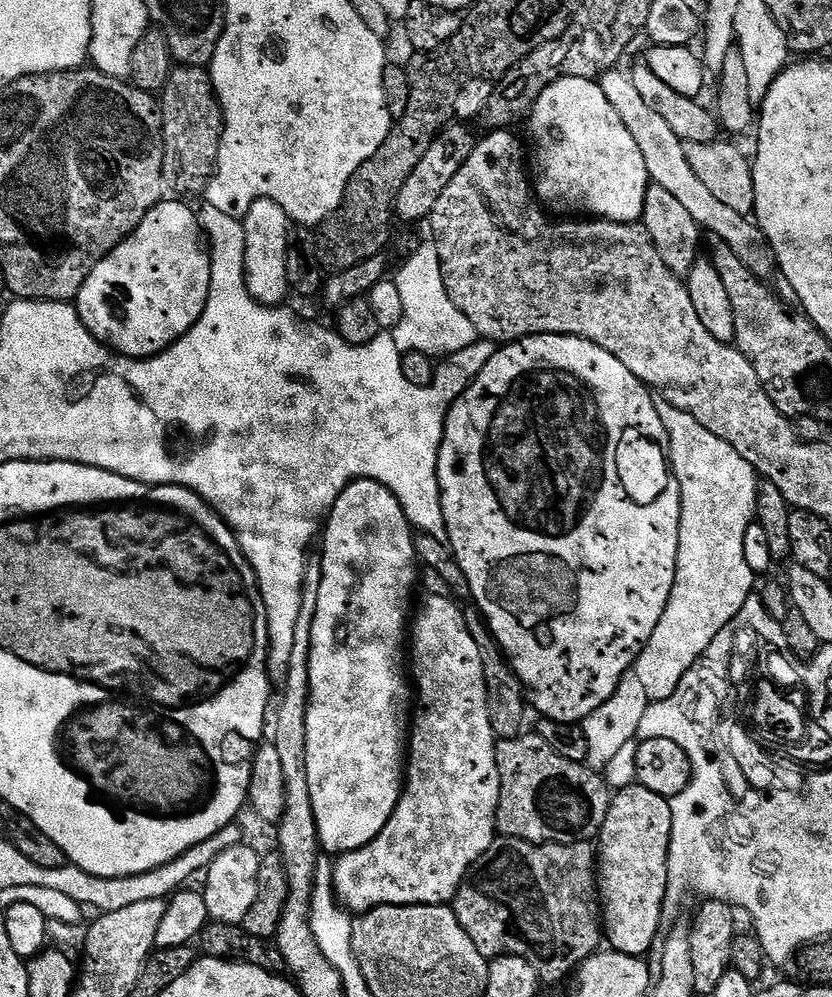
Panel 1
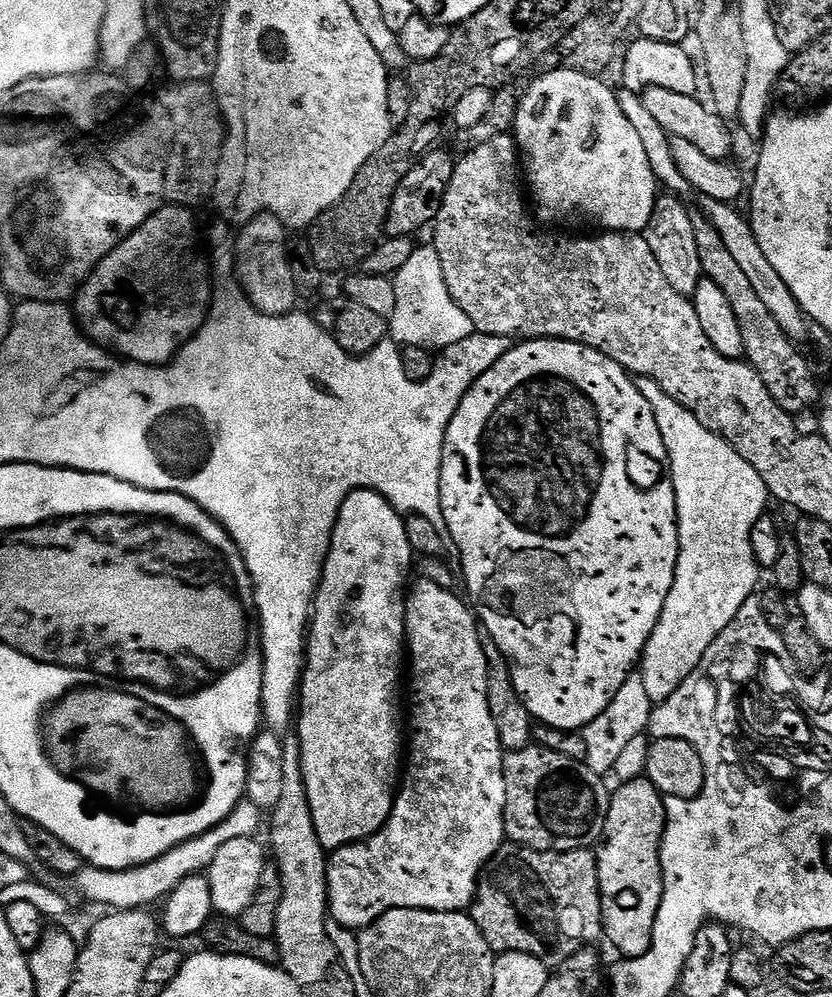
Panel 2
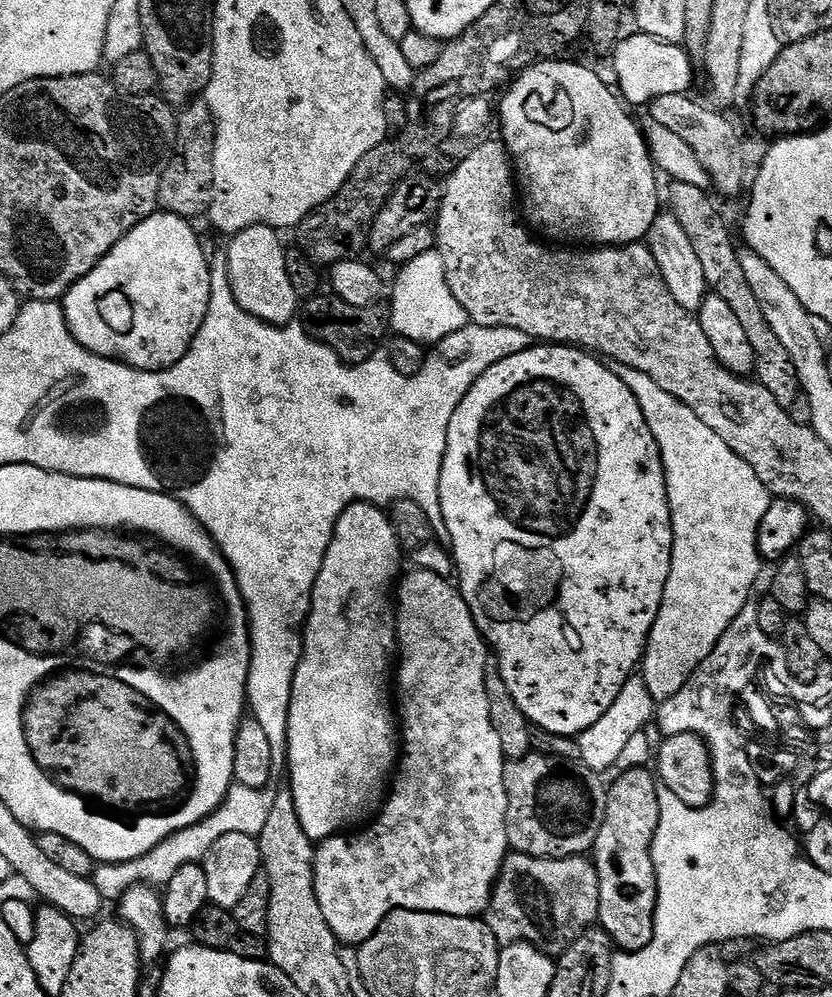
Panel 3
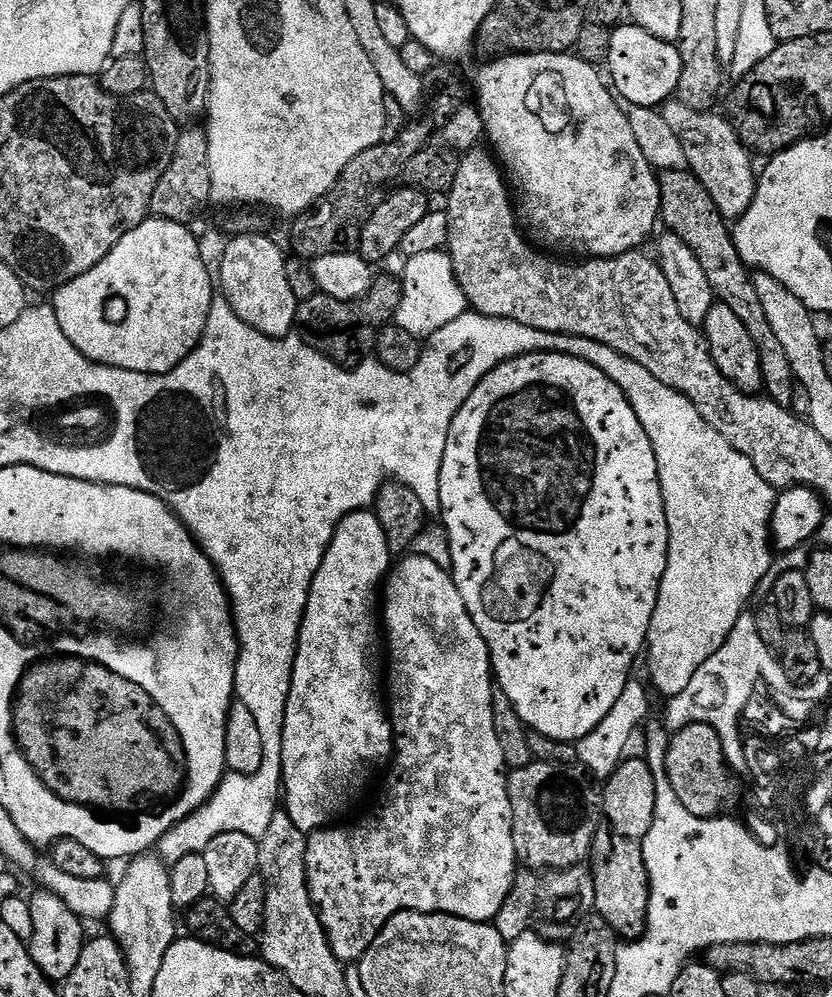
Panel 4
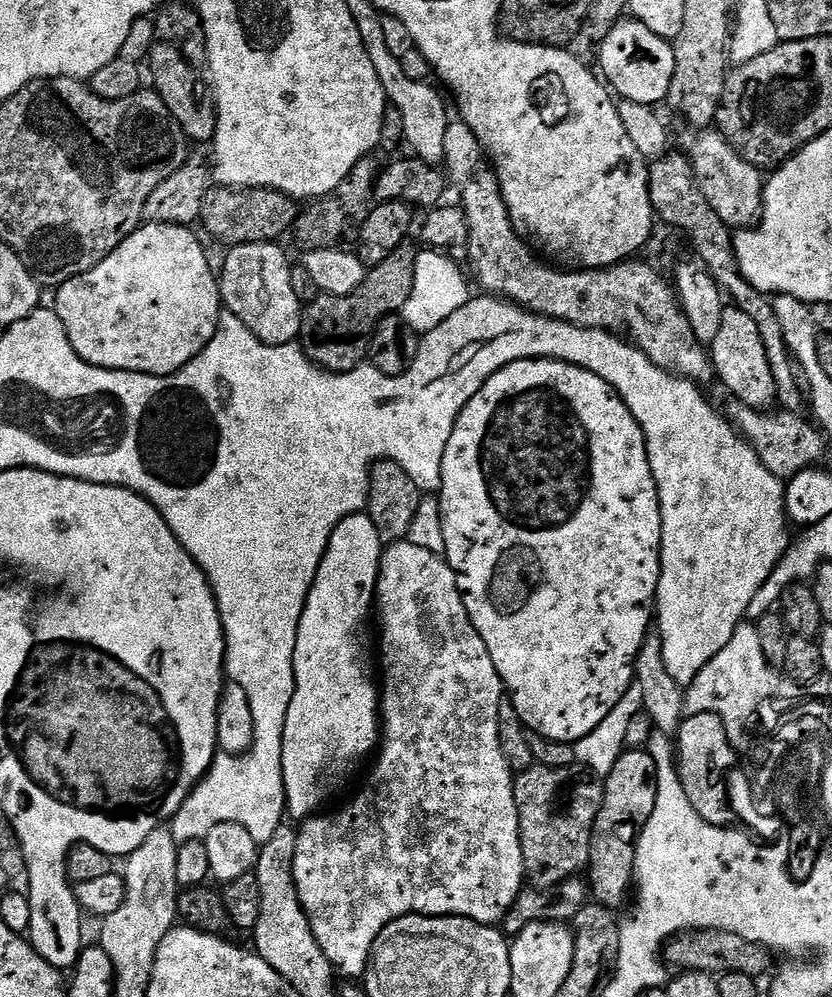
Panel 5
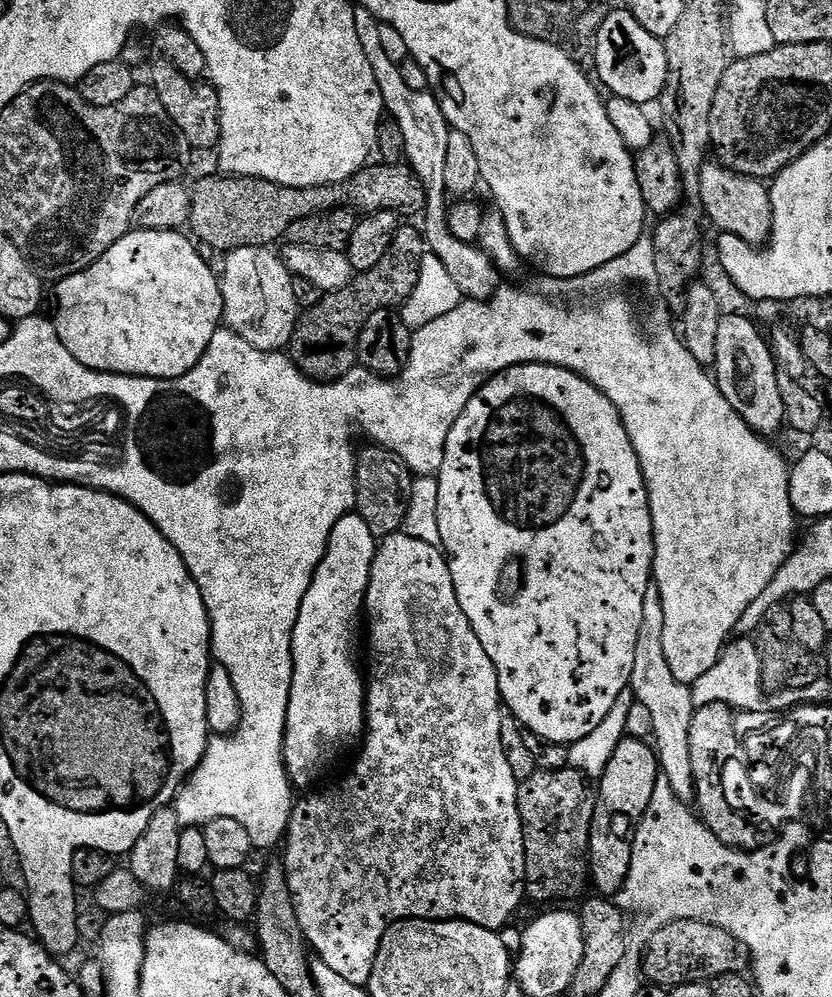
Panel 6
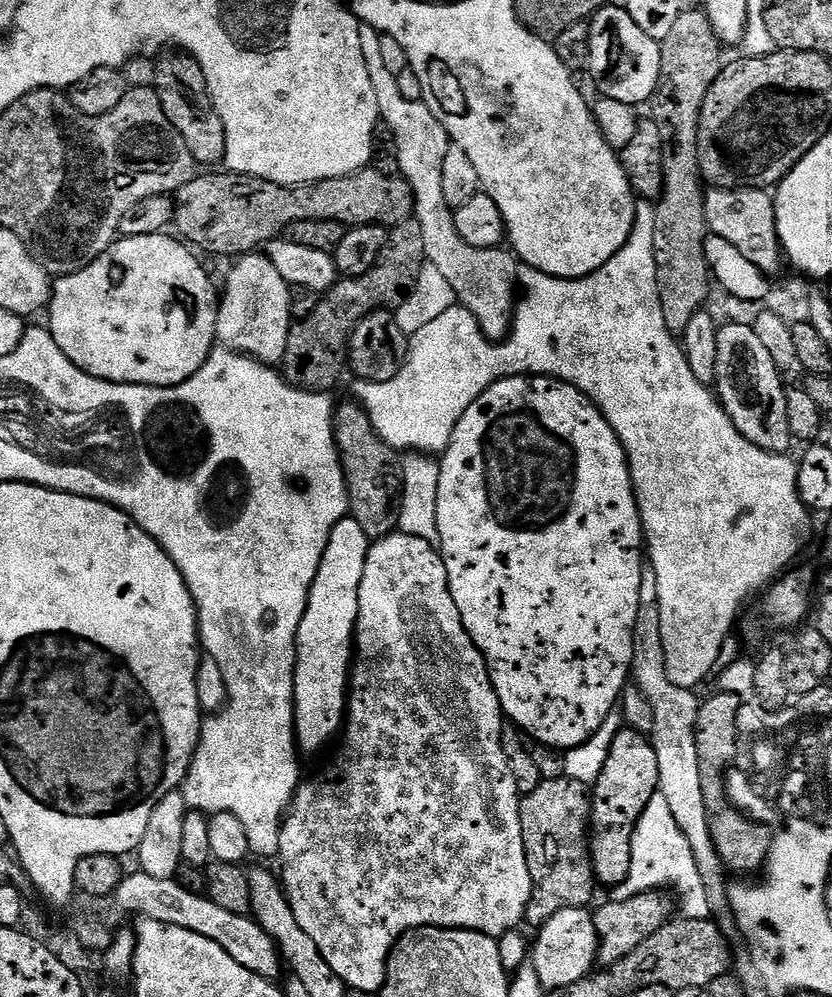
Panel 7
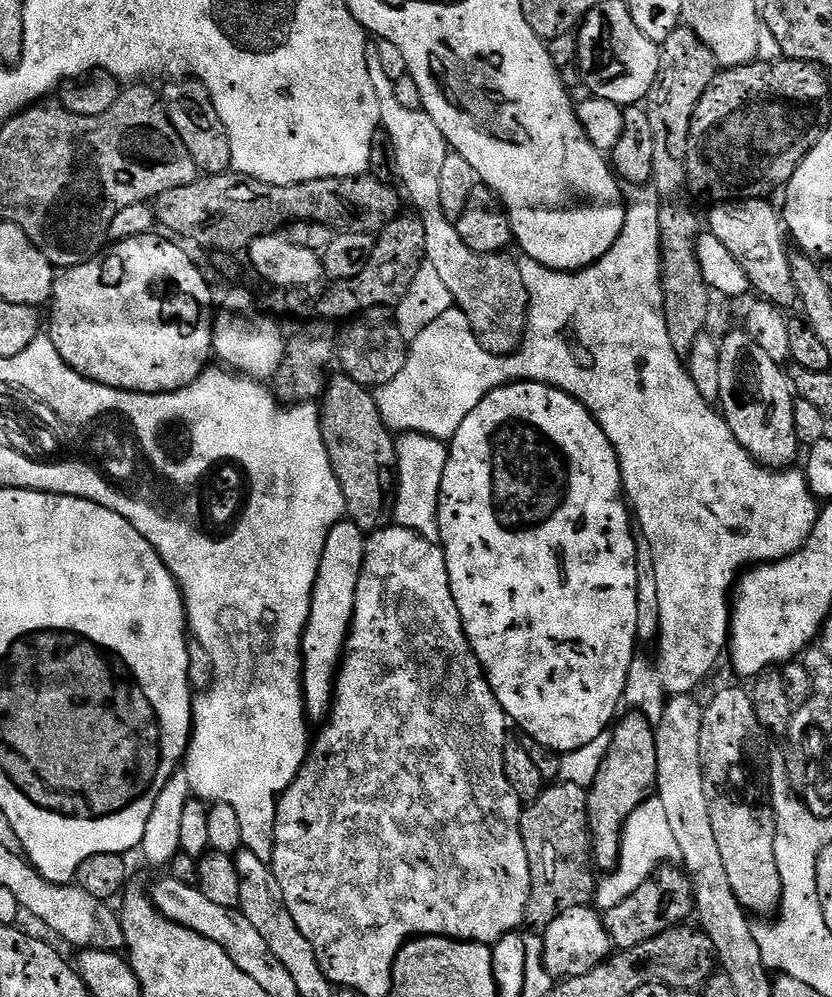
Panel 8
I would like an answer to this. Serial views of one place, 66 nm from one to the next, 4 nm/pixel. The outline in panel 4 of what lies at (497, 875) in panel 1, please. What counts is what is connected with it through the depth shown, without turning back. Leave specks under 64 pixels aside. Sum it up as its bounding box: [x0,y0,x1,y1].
[494,867,595,942]

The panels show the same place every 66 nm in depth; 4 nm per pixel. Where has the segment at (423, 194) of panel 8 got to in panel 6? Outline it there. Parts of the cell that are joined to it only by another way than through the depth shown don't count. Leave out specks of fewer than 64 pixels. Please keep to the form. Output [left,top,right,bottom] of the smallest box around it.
[355,7,502,300]

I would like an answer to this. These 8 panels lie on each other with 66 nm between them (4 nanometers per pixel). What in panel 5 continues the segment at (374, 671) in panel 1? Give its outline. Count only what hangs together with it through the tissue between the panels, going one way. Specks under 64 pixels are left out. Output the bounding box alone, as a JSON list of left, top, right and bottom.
[282,514,384,822]

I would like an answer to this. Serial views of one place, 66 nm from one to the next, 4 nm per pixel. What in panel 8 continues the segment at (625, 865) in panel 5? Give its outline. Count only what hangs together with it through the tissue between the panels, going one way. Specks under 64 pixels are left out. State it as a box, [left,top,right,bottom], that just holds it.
[588,710,658,874]

